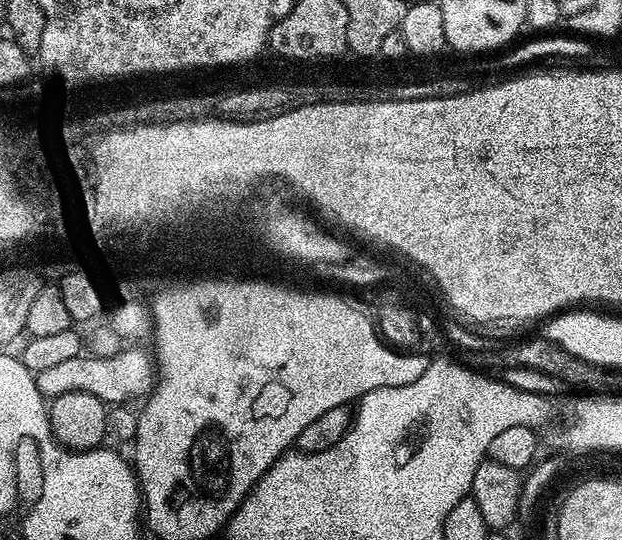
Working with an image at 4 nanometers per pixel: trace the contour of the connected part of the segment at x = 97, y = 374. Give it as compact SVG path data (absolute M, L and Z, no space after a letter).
M124 347L119 353L109 357L81 355L74 359L65 359L55 367L35 374L36 387L46 399L53 399L64 392L88 392L108 407L120 405L123 401L139 402L151 393L158 377L158 370L154 364L153 354L147 348L136 348L140 347Z

